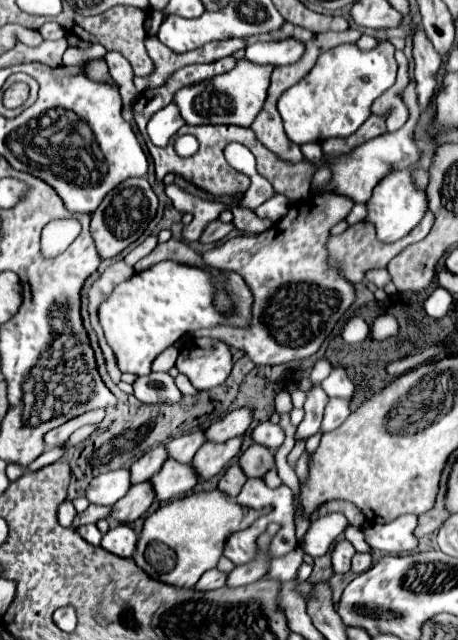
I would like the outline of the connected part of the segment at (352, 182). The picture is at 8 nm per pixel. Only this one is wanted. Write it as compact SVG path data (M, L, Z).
M410 79L408 87L402 91L402 101L408 107L408 121L404 123L402 129L394 131L394 133L386 133L382 137L370 139L364 145L356 147L354 153L348 155L340 155L340 157L324 157L324 163L332 167L332 183L328 187L322 187L320 191L334 191L334 193L342 193L346 197L350 197L356 203L366 203L372 197L374 185L378 185L380 177L394 171L394 169L408 169L410 165L416 165L422 157L422 153L418 153L418 145L414 141L414 133L416 133L416 125L420 119L420 107L418 107L418 99L416 99L416 89L414 89L414 79Z

